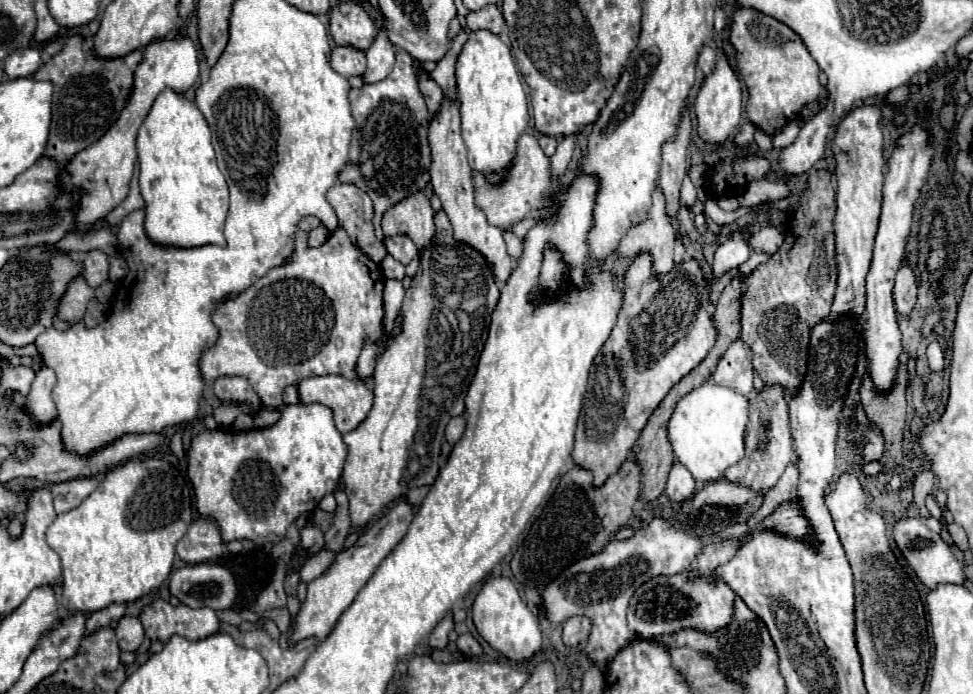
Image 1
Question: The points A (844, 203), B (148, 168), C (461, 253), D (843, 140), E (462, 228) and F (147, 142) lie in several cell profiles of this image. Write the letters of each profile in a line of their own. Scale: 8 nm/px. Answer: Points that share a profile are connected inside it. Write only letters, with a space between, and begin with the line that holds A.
A D
B F
C
E

